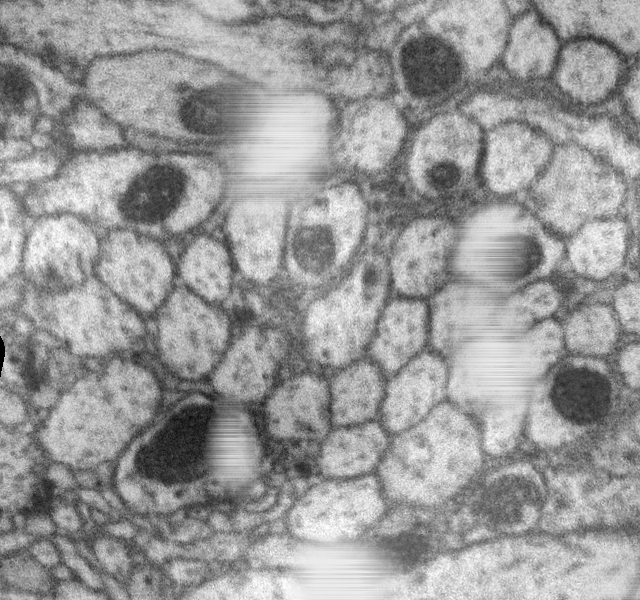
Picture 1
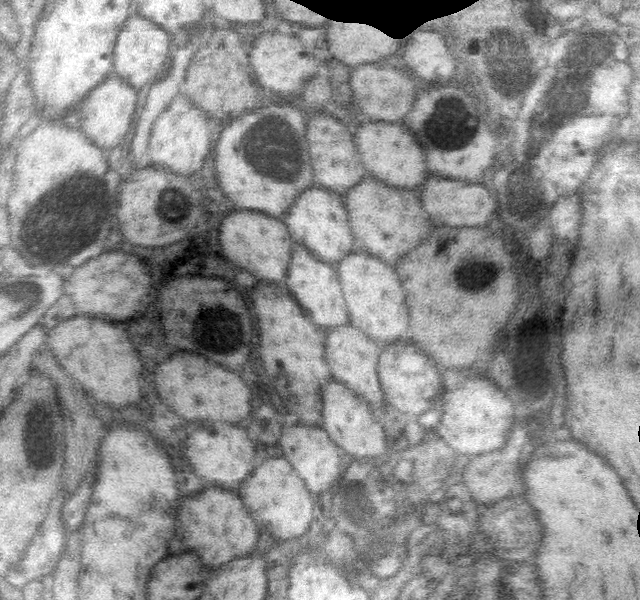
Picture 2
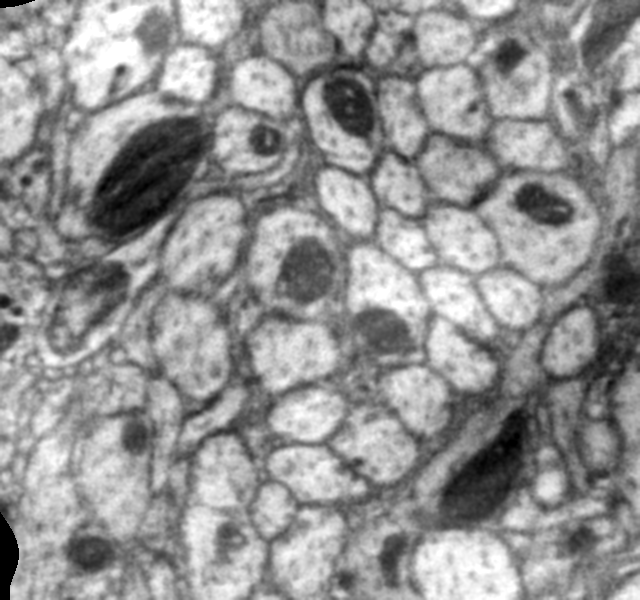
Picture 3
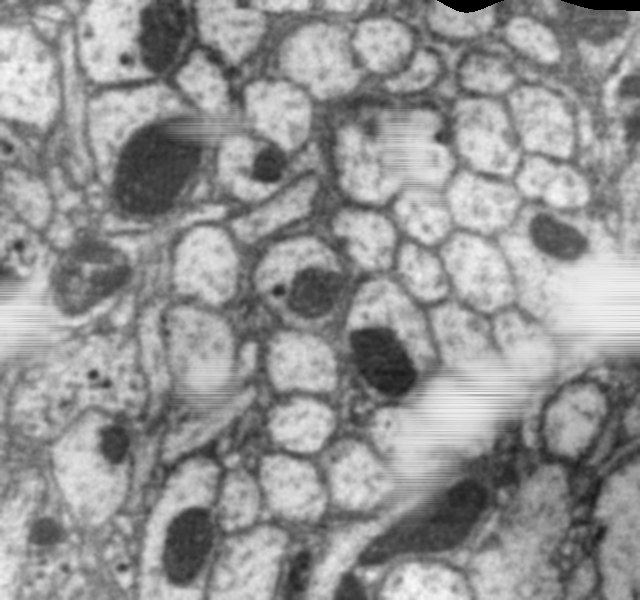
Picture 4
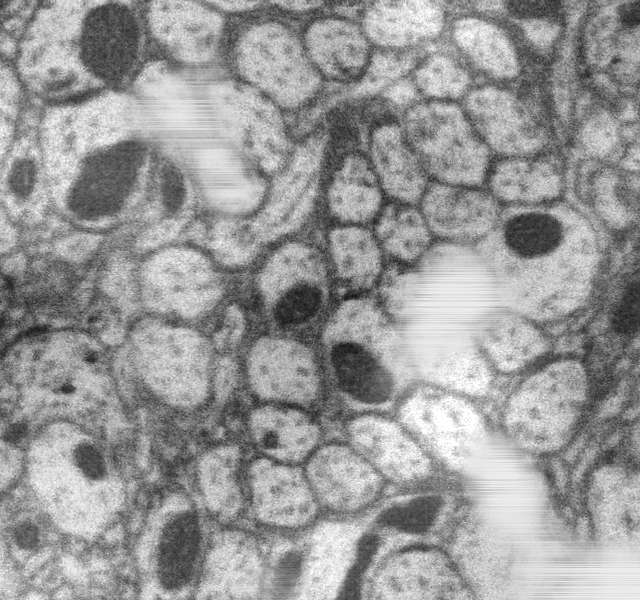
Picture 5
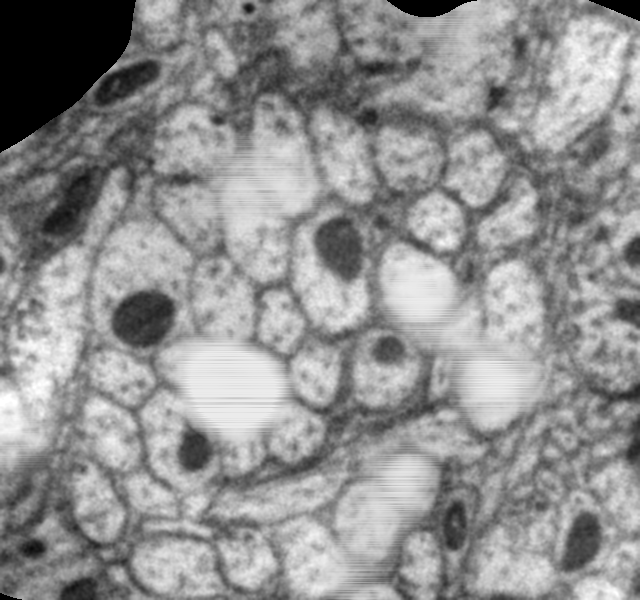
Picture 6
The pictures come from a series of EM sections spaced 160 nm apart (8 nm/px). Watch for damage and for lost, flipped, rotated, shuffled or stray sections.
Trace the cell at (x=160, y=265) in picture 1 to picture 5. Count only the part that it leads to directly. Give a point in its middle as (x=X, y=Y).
(x=281, y=496)

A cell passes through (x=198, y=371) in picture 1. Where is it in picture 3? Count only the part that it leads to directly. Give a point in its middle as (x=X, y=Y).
(x=371, y=442)

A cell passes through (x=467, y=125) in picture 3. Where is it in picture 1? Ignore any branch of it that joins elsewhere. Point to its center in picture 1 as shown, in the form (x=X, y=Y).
(x=540, y=349)

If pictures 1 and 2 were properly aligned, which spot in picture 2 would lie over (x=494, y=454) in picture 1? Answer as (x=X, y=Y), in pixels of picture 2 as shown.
(x=477, y=209)

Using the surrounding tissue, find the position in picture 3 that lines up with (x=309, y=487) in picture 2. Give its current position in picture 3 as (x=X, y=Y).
(x=407, y=412)

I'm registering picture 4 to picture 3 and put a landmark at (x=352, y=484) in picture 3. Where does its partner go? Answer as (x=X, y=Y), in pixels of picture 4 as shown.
(x=321, y=496)

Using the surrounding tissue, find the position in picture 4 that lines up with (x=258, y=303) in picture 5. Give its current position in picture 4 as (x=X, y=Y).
(x=277, y=300)

